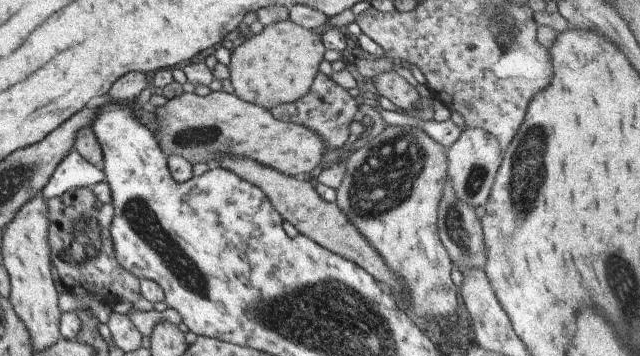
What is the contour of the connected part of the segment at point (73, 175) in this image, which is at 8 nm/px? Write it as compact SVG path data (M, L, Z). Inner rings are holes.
M72 149L54 169L39 196L46 202L78 187L94 188L100 182L104 182L104 171L82 159Z

